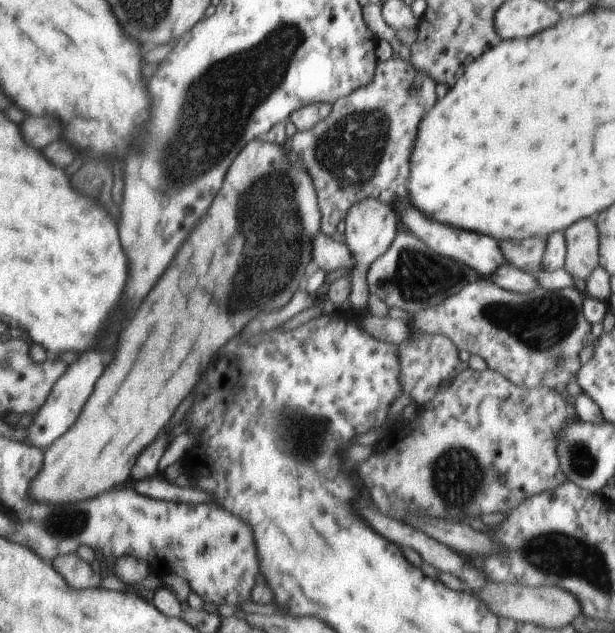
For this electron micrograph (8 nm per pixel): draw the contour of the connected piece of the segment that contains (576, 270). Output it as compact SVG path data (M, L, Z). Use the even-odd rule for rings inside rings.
M591 218L578 220L572 227L565 231L565 241L568 245L566 252L565 270L570 272L574 278L585 280L599 266L599 234L596 222Z

